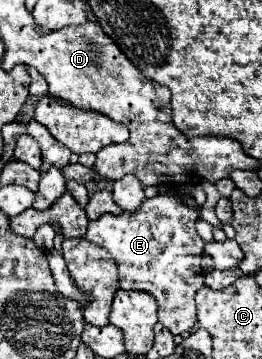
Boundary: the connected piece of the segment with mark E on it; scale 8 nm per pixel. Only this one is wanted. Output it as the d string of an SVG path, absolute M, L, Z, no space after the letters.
M157 195L153 199L145 199L143 205L135 213L121 215L101 215L95 221L89 221L89 229L85 239L105 247L113 261L119 267L119 287L125 291L145 291L155 297L159 305L159 323L165 325L173 335L181 335L189 331L197 323L195 315L195 293L205 285L205 273L201 269L203 245L205 241L195 231L197 209L183 205L175 195Z

